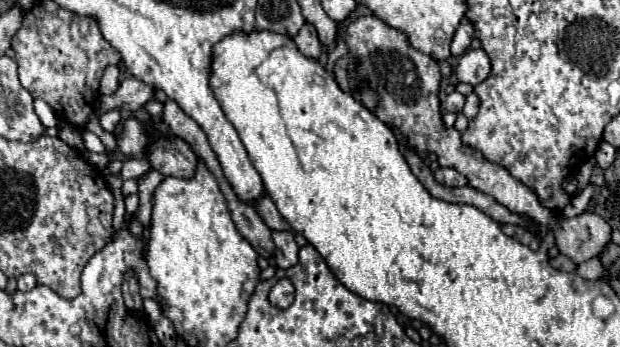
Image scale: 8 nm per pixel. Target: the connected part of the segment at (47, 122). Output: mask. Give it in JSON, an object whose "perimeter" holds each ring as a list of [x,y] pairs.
{"perimeter":[[[35,100],[35,114],[39,116],[39,120],[45,128],[55,128],[55,124],[59,122],[57,114],[43,100]]]}

